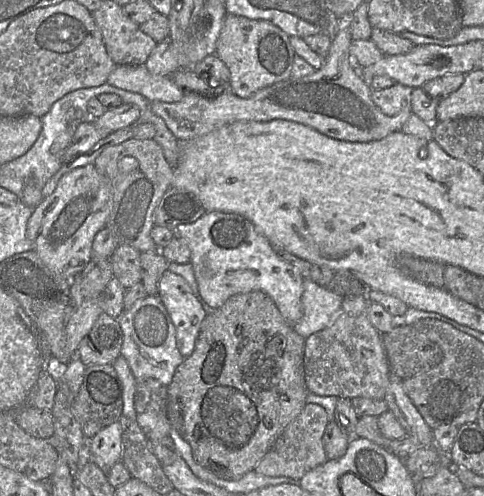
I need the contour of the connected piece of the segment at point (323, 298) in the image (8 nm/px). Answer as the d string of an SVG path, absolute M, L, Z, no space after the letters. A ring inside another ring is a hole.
M304 279L301 297L303 314L294 325L304 339L321 331L334 322L344 297L327 290L311 280Z

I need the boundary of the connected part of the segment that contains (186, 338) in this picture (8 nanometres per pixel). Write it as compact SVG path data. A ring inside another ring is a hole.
M166 270L157 297L166 308L176 331L177 348L185 358L192 354L200 326L208 313L205 304L178 274Z

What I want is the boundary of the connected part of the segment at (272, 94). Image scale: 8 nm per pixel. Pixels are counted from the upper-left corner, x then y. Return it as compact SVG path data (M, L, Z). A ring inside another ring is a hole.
M341 26L331 38L328 55L320 69L304 77L289 77L276 82L256 91L248 98L241 98L228 88L213 96L185 93L180 101L174 103L151 101L150 109L164 120L180 142L238 121L266 122L275 119L307 125L337 140L349 142L381 140L391 133L400 131L411 116L410 91L397 115L383 114L372 101L369 82L359 74L359 69L351 59L349 51L351 42L348 26Z

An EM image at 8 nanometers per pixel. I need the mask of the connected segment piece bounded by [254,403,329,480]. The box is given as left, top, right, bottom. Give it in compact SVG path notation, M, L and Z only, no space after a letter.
M306 403L303 410L283 430L271 449L256 465L254 471L270 477L289 477L300 480L307 472L326 462L323 435L328 425L325 409L313 403Z

